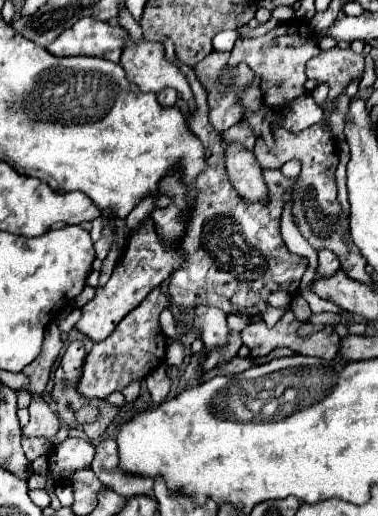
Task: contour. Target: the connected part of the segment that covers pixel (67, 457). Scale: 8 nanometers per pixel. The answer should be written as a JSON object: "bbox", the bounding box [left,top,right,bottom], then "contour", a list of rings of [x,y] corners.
{"bbox":[50,437,95,481],"contour":[[[67,437],[65,441],[61,441],[61,445],[57,445],[50,455],[50,464],[55,463],[52,475],[60,481],[60,470],[65,473],[75,473],[81,469],[89,469],[91,461],[95,457],[95,445],[91,445],[91,441],[87,439],[79,439],[79,437]]]}

